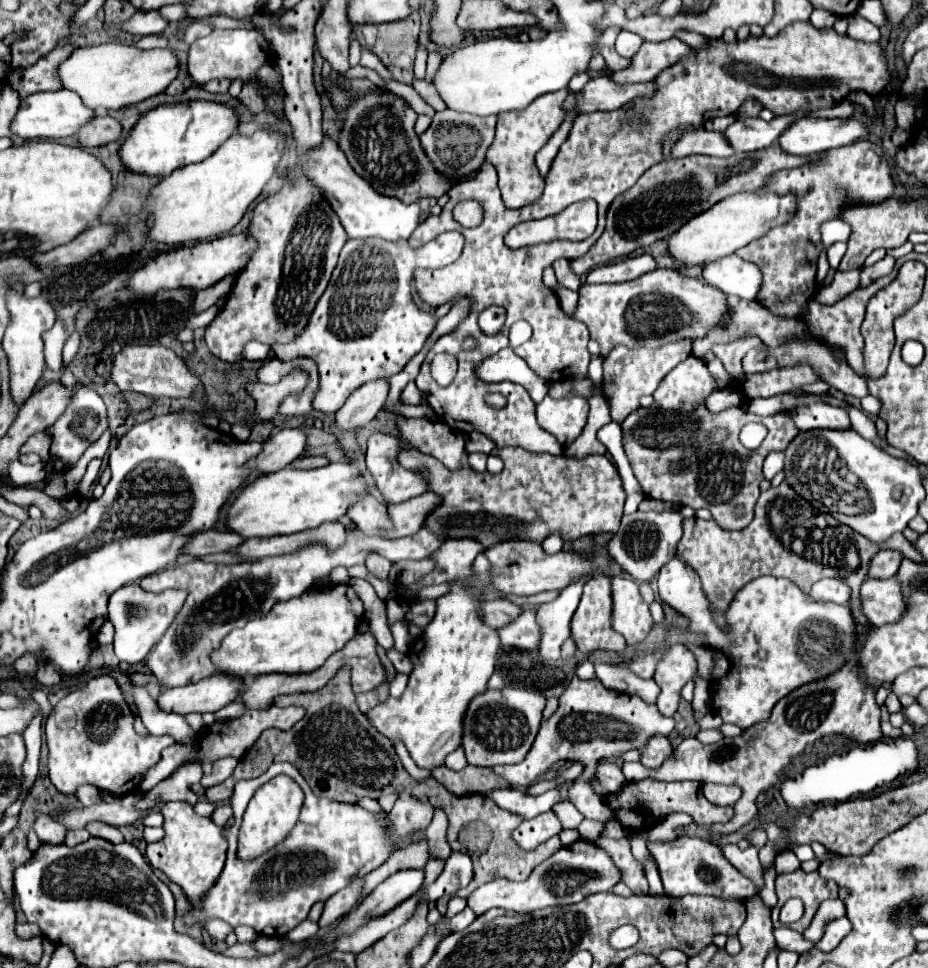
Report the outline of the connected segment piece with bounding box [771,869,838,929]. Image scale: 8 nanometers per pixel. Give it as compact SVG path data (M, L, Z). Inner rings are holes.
M802 869L786 875L778 875L776 879L776 895L778 895L778 905L771 910L771 920L774 928L782 927L778 921L780 907L790 899L790 897L800 897L804 901L804 919L798 921L798 929L804 929L814 913L818 911L818 905L828 899L828 897L838 897L838 885L832 883L830 879L824 879L818 871L814 873L804 873Z

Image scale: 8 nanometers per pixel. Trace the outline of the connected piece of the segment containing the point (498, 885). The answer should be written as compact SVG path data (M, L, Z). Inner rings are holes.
M578 839L576 843L562 847L550 859L540 863L526 881L494 879L478 887L476 891L470 893L468 907L472 907L476 915L482 915L492 907L502 907L506 911L516 911L516 913L532 913L544 907L580 903L580 899L586 899L592 893L612 891L612 887L620 881L622 881L620 869L612 863L612 859L604 853L604 849L596 847L596 843Z

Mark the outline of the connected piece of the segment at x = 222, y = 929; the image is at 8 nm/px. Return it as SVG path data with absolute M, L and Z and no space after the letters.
M208 919L208 923L204 925L204 929L206 929L212 937L216 937L216 939L224 939L224 937L232 931L232 927L230 927L228 923L224 923L222 919Z

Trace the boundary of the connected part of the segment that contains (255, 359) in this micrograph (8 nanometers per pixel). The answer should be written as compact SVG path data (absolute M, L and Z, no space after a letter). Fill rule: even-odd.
M252 341L244 347L244 359L248 363L264 363L264 361L270 359L270 347L264 345L264 343Z

